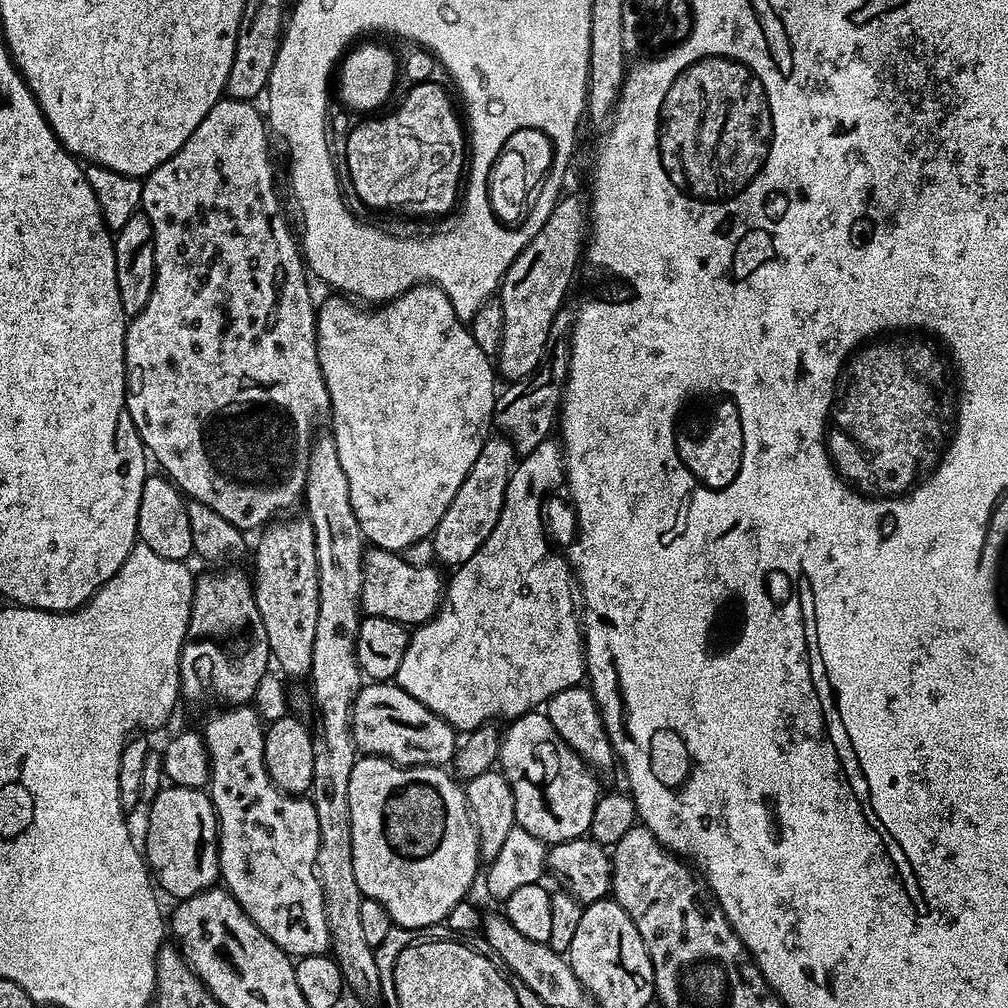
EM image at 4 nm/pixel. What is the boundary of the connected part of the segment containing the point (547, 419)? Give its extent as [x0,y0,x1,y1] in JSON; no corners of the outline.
[495,307,575,457]

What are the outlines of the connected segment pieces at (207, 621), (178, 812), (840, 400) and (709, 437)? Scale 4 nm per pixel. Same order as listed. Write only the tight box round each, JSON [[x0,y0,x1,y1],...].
[[188,566,266,646],[142,787,221,902],[826,338,958,498],[674,388,748,492]]

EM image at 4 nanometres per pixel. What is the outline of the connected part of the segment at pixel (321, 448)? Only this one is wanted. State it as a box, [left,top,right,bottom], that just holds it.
[302,430,381,1006]

